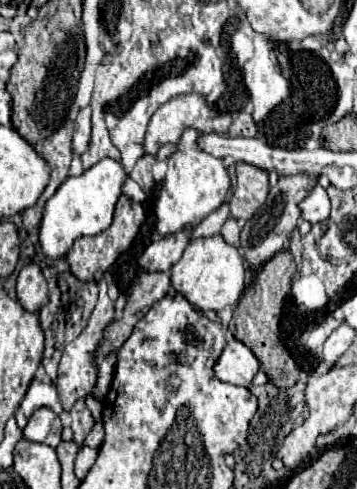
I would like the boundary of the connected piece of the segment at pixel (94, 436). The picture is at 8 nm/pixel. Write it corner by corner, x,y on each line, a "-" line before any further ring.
96,422
94,428
92,428
91,432
85,438
85,445
91,445
91,447
98,449
102,442
104,441
104,426
103,422

